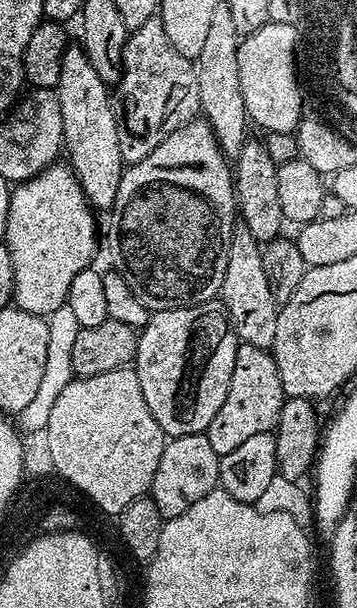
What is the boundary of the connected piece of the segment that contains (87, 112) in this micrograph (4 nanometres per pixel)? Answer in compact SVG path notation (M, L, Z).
M68 45L65 49L65 57L61 57L61 77L53 90L61 105L61 129L66 162L74 171L87 202L92 208L99 213L110 212L114 199L117 197L117 187L121 182L125 164L121 157L121 141L119 140L120 120L117 118L116 108L114 111L110 101L107 100L109 84L101 81L97 69L89 65L89 57L85 57L82 46Z

